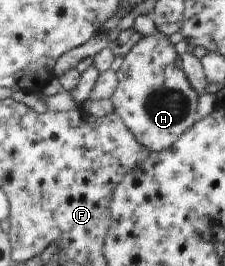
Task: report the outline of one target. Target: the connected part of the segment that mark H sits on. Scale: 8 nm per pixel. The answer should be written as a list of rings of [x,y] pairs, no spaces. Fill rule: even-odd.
[[[159,30],[144,35],[122,57],[117,85],[110,97],[114,112],[119,114],[133,137],[150,152],[171,147],[177,138],[197,121],[198,93],[185,72],[175,66],[178,53],[168,37]]]

